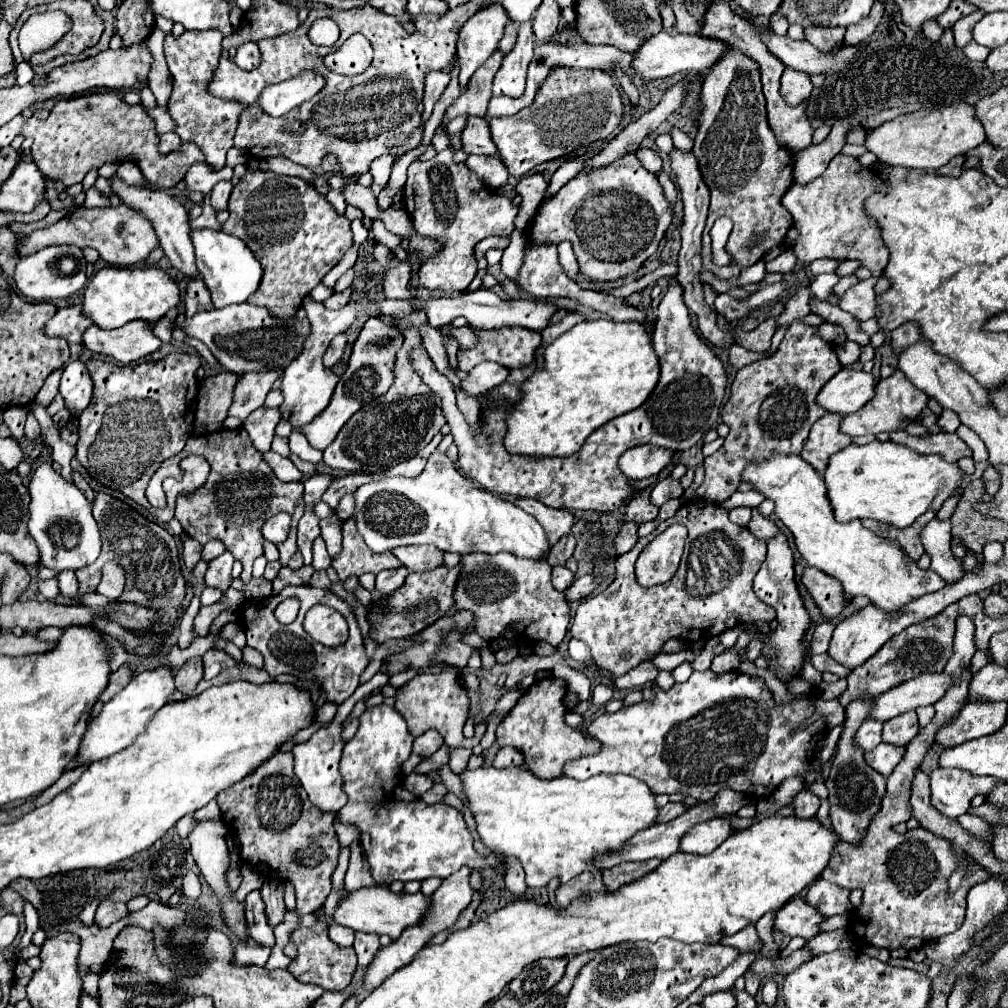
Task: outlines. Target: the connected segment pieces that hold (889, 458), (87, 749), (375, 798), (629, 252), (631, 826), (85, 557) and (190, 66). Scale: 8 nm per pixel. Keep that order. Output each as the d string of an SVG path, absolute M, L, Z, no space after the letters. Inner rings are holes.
M879 440L867 446L847 446L829 458L825 470L827 498L835 520L849 522L855 518L873 518L895 528L911 526L927 510L937 512L961 480L963 470L959 470L957 464L945 462L941 456L921 456L907 446Z
M155 668L149 672L141 672L135 676L113 700L103 704L97 716L91 716L87 722L87 730L83 734L83 740L79 744L79 752L75 756L75 766L91 764L99 758L107 758L123 748L127 748L135 736L145 732L145 726L153 718L153 714L167 704L167 698L175 692L175 680L169 668Z
M381 704L367 708L355 738L343 750L341 774L349 800L337 816L343 824L355 824L361 830L361 846L375 884L389 886L395 880L409 882L431 876L447 878L463 866L475 870L495 870L501 866L505 870L505 860L499 860L495 854L481 856L475 852L465 820L455 808L447 804L429 806L403 788L395 772L409 758L411 746L413 736L407 732L403 716L393 706ZM367 786L375 788L367 792Z
M627 154L601 170L593 170L591 174L577 174L573 180L569 180L551 200L541 204L537 216L527 230L527 236L535 244L559 244L561 240L569 240L573 244L579 268L589 280L617 280L631 272L637 272L641 264L657 250L661 238L671 224L671 218L673 210L663 194L661 184L657 182L657 176L645 170L635 154Z
M487 766L475 770L465 768L459 778L469 810L477 822L481 842L491 852L519 858L527 874L529 888L543 888L549 884L551 878L567 882L571 880L571 876L593 868L595 854L619 850L619 846L625 844L629 836L639 830L651 828L659 810L655 806L655 794L647 788L647 784L627 774L597 774L585 782L579 782L567 776L545 780L523 766L509 766L503 770Z
M41 460L29 482L31 520L29 534L41 552L41 564L55 570L79 570L97 560L101 552L101 534L91 514L91 506L75 484L57 474L49 460Z
M185 30L179 38L173 34L167 34L165 38L165 56L173 78L173 94L169 98L167 112L175 120L175 132L181 140L195 142L203 152L205 162L215 170L225 166L225 154L233 146L239 116L245 108L241 102L217 98L207 90L221 58L221 40L223 34L219 30Z

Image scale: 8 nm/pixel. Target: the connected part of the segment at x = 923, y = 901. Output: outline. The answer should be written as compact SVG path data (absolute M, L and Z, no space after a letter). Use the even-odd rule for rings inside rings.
M965 616L957 618L955 648L945 668L949 676L955 676L955 684L935 704L933 720L907 744L903 760L899 762L899 766L895 766L893 774L887 778L887 794L883 798L881 810L871 820L867 838L861 842L861 846L851 846L839 840L831 856L831 864L821 874L825 880L839 884L843 888L863 890L863 904L851 912L851 928L861 940L877 948L913 950L913 948L921 948L923 944L939 936L959 930L965 918L967 892L975 884L989 878L983 866L979 866L973 860L965 862L963 854L957 852L949 840L939 838L925 828L909 830L907 834L893 832L895 824L911 818L911 812L907 812L907 788L911 788L911 776L915 776L927 750L933 746L935 732L939 732L939 728L943 728L947 720L953 720L959 714L959 708L967 698L969 676L963 676L963 668L971 664L971 658L975 654L973 630L975 626L969 618ZM963 862L965 862L963 884L955 892L947 892L949 876Z

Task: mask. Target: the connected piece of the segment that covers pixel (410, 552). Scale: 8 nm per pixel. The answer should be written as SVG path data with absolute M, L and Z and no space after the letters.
M417 544L391 550L411 572L433 570L443 563L444 552L434 545Z

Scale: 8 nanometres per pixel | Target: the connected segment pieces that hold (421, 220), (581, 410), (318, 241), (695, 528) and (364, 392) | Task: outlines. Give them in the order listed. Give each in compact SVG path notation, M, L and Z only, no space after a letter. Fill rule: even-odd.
M451 150L439 152L429 162L409 166L403 202L421 236L445 242L443 252L421 266L419 286L443 290L447 294L463 292L475 278L478 270L473 254L475 244L487 236L509 236L515 230L515 216L519 212L519 206L513 206L511 198L501 196L487 186L483 190L483 182L465 164L457 164Z
M595 320L581 322L561 334L543 350L543 368L533 372L521 384L521 400L515 402L507 414L505 450L519 456L573 456L591 432L609 420L639 408L653 392L659 380L659 360L653 352L651 340L641 324Z
M261 170L247 172L233 186L227 210L229 218L221 224L221 230L241 238L263 264L261 288L247 302L265 306L277 318L295 316L303 298L353 244L351 222L339 216L311 184L295 176Z
M685 502L673 518L661 522L651 534L639 538L639 542L635 544L635 548L631 552L627 552L615 560L615 564L617 564L615 580L609 584L609 588L605 588L603 592L595 594L579 604L573 626L571 626L571 634L573 634L573 638L583 640L591 648L593 662L599 668L609 670L613 676L623 676L637 664L641 664L645 660L653 660L661 652L663 644L671 638L679 638L683 642L685 640L687 642L705 642L705 640L715 638L721 632L741 626L745 622L759 622L759 620L771 622L771 620L775 620L775 610L771 606L763 604L763 600L759 600L753 592L753 578L759 572L759 568L765 560L765 554L767 554L767 544L757 540L747 528L733 524L727 516L727 510L723 510L715 502ZM671 524L685 524L689 528L689 536L687 536L687 544L685 544L685 552L683 552L679 570L669 582L651 586L651 588L643 588L635 578L635 562L647 544Z
M371 318L363 326L361 334L353 346L349 366L343 372L343 376L339 378L337 388L331 396L331 404L315 420L311 420L311 424L307 424L307 428L303 428L303 432L301 432L307 436L309 444L313 448L325 450L335 440L337 432L347 422L347 418L351 418L365 402L371 402L373 398L387 392L387 388L393 384L393 366L395 366L393 362L395 362L395 354L399 352L401 344L403 344L401 332L391 322L385 322L383 318Z

